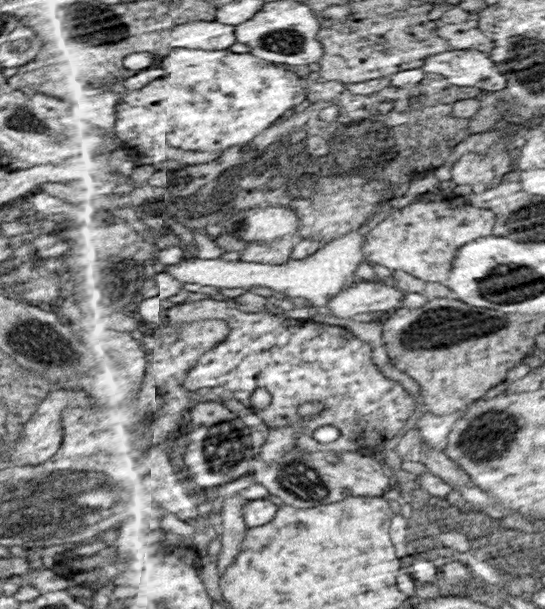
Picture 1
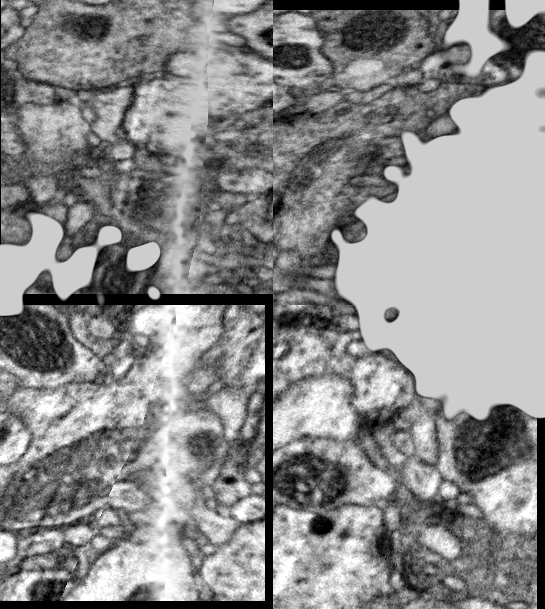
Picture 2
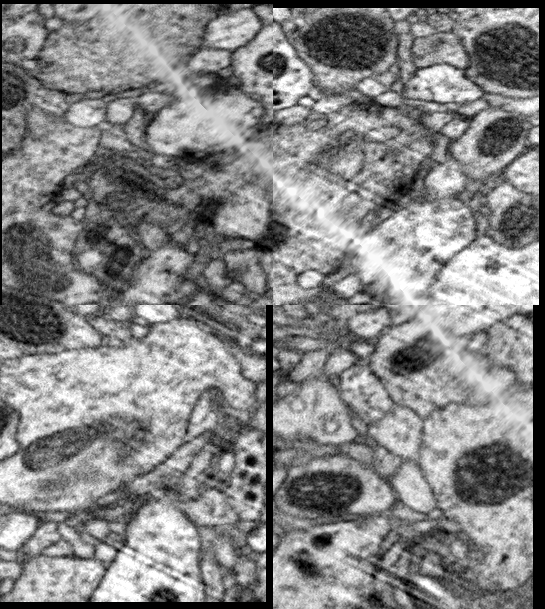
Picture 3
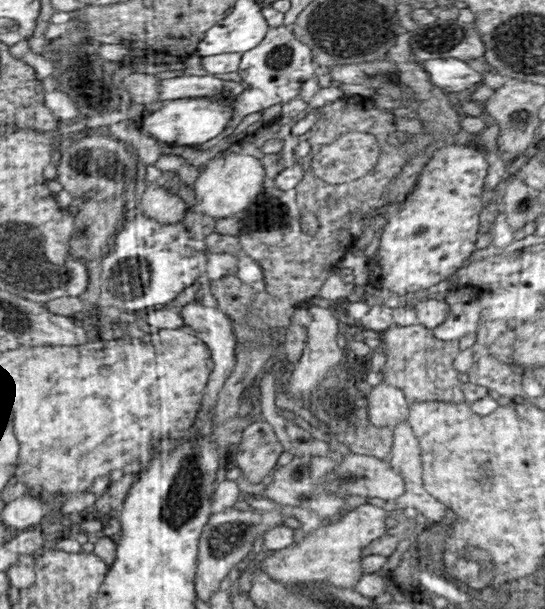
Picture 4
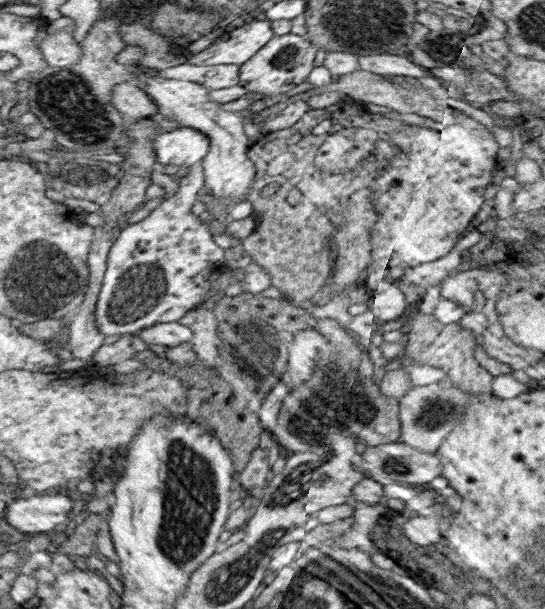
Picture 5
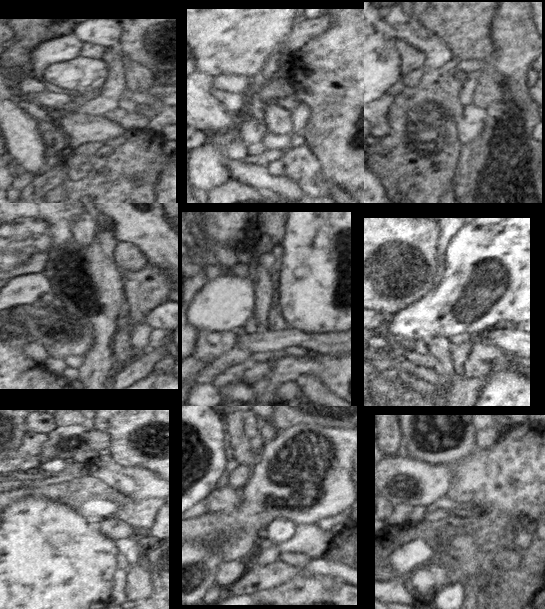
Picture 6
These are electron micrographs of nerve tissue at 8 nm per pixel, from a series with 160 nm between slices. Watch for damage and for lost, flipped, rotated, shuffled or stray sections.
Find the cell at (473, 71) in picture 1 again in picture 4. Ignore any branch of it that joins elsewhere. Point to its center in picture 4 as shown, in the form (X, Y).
(453, 76)

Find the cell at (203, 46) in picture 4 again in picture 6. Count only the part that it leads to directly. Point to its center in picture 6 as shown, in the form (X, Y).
(65, 48)

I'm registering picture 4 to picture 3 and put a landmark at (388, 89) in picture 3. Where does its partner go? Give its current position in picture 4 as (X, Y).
(390, 83)

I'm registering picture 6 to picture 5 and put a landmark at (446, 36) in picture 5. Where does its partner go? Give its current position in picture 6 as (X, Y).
(61, 437)

